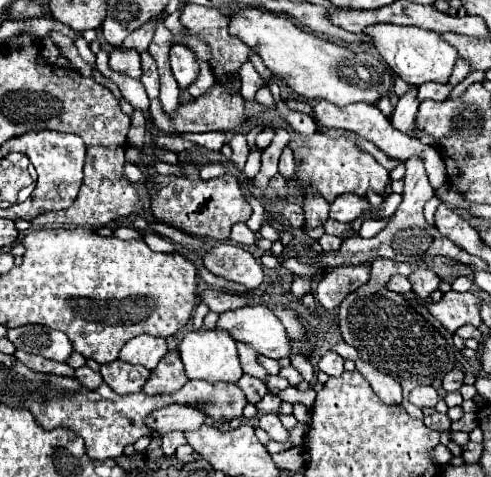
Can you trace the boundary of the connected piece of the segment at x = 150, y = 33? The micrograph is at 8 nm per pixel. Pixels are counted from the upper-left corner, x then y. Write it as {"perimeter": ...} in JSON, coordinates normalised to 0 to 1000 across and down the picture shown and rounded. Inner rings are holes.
{"perimeter":[[[322,36],[318,40],[305,40],[301,48],[289,52],[289,61],[277,61],[273,69],[265,69],[265,78],[257,78],[257,86],[248,90],[253,103],[277,103],[281,111],[297,107],[310,78],[314,78],[314,65],[318,65],[318,48],[322,48]]]}

